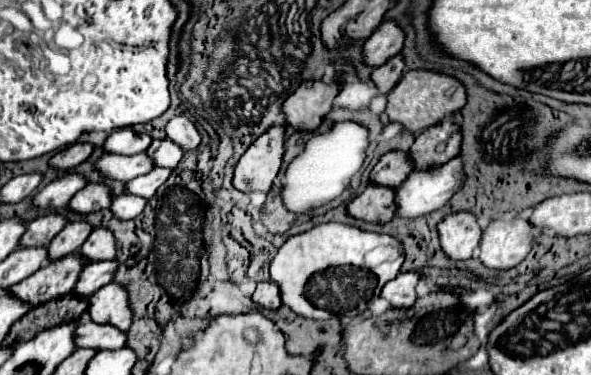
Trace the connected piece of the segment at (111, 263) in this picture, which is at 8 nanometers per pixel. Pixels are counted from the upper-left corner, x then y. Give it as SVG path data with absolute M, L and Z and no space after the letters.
M106 260L106 262L90 262L84 270L82 276L74 288L74 292L82 292L84 296L92 296L98 288L110 284L116 276L118 262L116 260Z

